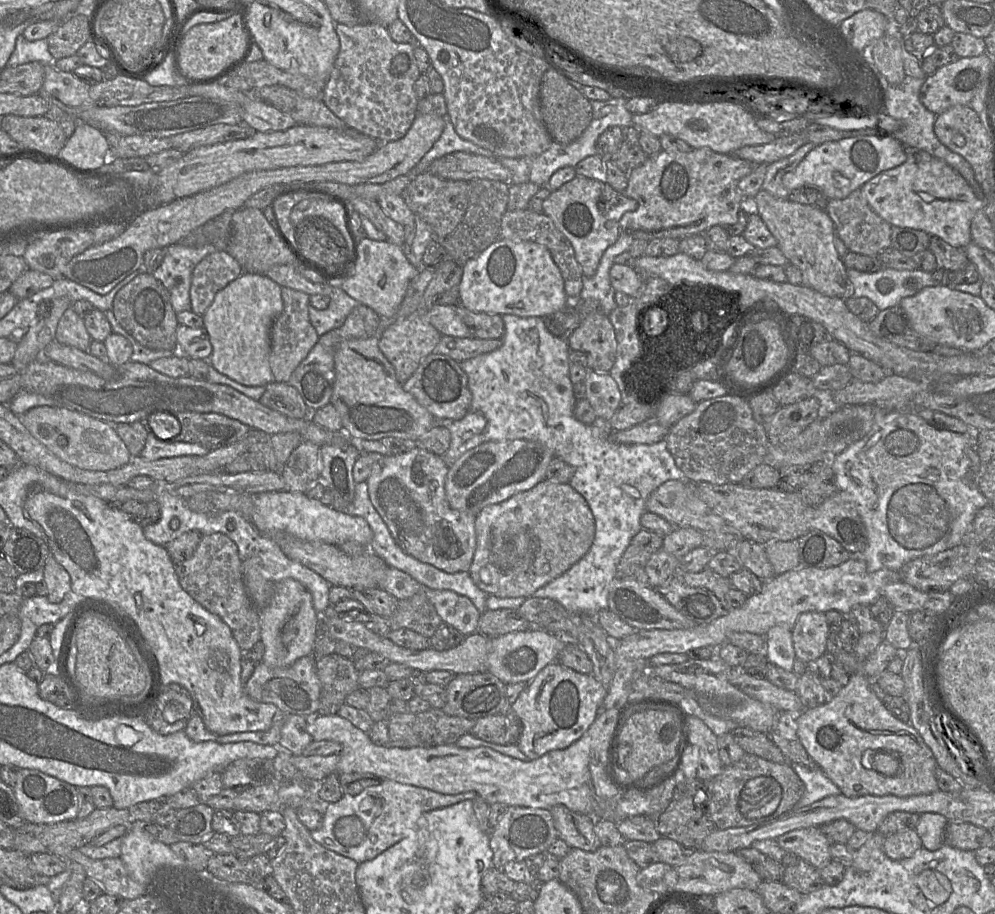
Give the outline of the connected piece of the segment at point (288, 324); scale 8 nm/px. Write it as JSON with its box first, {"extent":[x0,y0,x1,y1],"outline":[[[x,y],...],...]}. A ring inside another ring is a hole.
{"extent":[269,287,319,382],"outline":[[[282,287],[283,311],[275,318],[271,328],[269,364],[274,381],[288,382],[291,374],[317,343],[319,335],[310,322],[308,307],[310,295]]]}

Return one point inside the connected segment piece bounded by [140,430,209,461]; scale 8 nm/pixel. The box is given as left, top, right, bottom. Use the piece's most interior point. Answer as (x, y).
(155, 448)

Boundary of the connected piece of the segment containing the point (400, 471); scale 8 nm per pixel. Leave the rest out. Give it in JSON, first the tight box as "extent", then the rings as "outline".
{"extent":[358,444,476,572],"outline":[[[416,444],[397,454],[382,455],[377,452],[358,451],[360,454],[366,454],[371,464],[371,473],[366,480],[370,501],[398,546],[420,562],[444,572],[469,571],[476,549],[476,516],[450,507],[445,493],[445,479],[450,465],[440,455]]]}

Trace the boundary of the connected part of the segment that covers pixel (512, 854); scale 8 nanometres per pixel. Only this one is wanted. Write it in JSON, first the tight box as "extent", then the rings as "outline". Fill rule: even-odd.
{"extent":[489,806,558,870],"outline":[[[508,806],[506,813],[499,820],[498,824],[491,829],[489,845],[493,852],[492,866],[502,870],[508,862],[524,862],[524,860],[537,853],[545,853],[547,848],[558,839],[554,827],[551,812],[548,809],[528,808],[520,806]]]}

